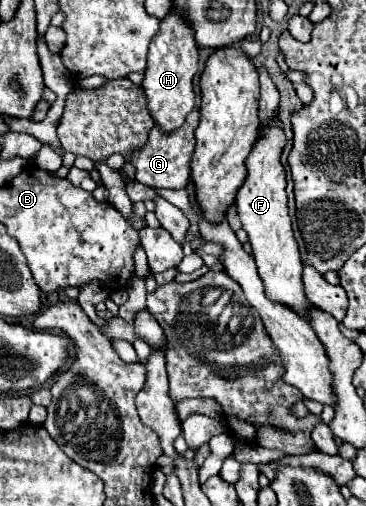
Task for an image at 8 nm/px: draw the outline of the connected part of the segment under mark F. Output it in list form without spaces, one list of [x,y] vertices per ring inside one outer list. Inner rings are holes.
[[[273,120],[263,128],[263,134],[255,142],[251,154],[247,156],[247,180],[237,192],[237,214],[243,222],[243,230],[249,236],[249,244],[253,248],[253,258],[257,264],[257,272],[263,280],[265,292],[269,300],[287,304],[287,308],[295,308],[307,320],[307,308],[313,304],[307,300],[303,282],[301,282],[301,254],[297,240],[293,236],[291,218],[287,212],[287,192],[285,192],[285,170],[281,166],[281,150],[285,146],[285,134],[281,130],[281,122]]]

